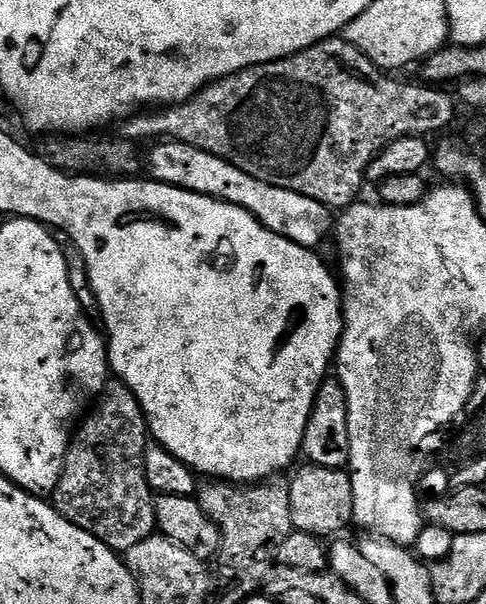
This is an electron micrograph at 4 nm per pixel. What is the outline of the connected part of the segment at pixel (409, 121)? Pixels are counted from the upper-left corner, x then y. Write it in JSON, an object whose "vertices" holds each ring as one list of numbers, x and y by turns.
{"vertices":[[332,38,330,40,322,40,320,44,314,44,312,48,306,48,305,50,301,50,297,54,293,54,292,56,287,56,283,60,274,60,273,62,269,62,268,64,258,64,257,66,253,66,252,68,246,68,245,70,241,70,237,74,233,74,232,76,226,76,223,80,216,80,210,86,203,88,200,90,196,96,192,96,190,100,186,100,185,103,178,105,178,106,167,106,164,107,162,110,151,110,148,116,135,116,139,114,131,114,126,117,122,121,121,127,121,135,124,140,134,140,136,142,144,142,143,140,151,140,150,142,158,141,160,138,166,138,168,141,171,142,178,142,181,144,188,144,189,146,197,146,197,150,205,150,209,154,217,154,217,158,225,158,225,162,233,162,233,166,237,166,237,170,245,170,249,174,253,174,253,178,261,178,261,182,269,182,269,186,281,186,285,190,293,190,297,194,305,194,305,198,313,198,317,202,321,202,327,208,332,210,342,210,348,208,349,205,356,203,360,199,359,191,362,190,363,184,365,185,365,177,367,174,367,167,373,162,373,158,376,154,382,150,385,146,389,146,395,140,401,140,405,136,414,136,416,138,427,138,430,137,430,132,439,132,442,128,447,128,450,126,451,123,455,120,455,106,457,107,457,100,454,95,451,96,444,90,442,87,439,86,428,86,426,83,417,82,417,84,402,84,399,80,394,80,394,75,388,74,384,69,381,69,375,65,372,60,365,55,364,52,361,50,357,50,357,46,353,46,348,40,342,38]]}

